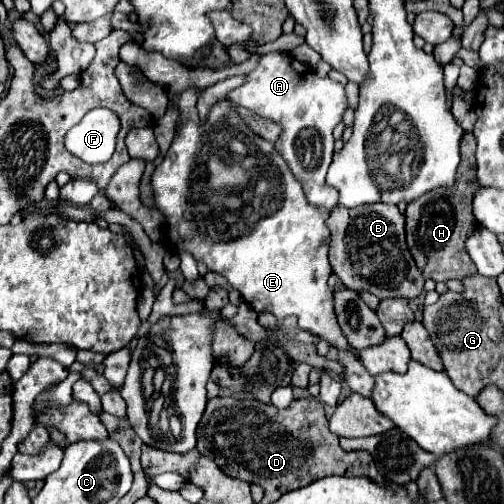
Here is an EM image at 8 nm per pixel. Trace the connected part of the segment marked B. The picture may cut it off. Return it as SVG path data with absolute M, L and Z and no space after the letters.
M374 203L374 205L356 207L352 211L346 211L346 207L336 207L336 209L332 209L326 225L332 231L332 239L330 239L330 265L332 265L334 273L338 275L338 279L348 289L352 289L352 291L368 291L368 293L374 293L380 299L404 297L408 301L418 297L424 291L426 277L416 267L416 263L414 263L414 259L412 259L412 255L408 251L406 231L404 231L406 219L398 211L396 205Z

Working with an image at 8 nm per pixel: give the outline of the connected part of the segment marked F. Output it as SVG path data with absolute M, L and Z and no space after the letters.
M92 109L66 133L64 147L84 163L106 163L116 149L118 131L120 119L112 109Z

